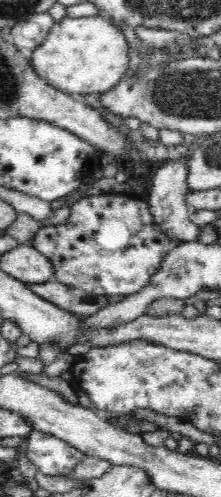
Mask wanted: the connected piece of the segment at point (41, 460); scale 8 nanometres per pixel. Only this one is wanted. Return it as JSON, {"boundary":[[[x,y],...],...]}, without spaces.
{"boundary":[[[35,429],[27,436],[22,449],[31,463],[36,465],[36,471],[41,471],[41,473],[46,475],[68,474],[69,470],[73,469],[76,463],[85,456],[82,451],[75,449],[75,447],[69,445],[66,441]]]}

